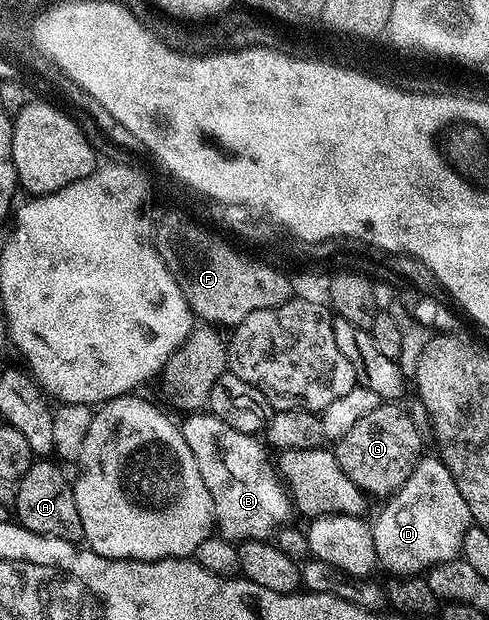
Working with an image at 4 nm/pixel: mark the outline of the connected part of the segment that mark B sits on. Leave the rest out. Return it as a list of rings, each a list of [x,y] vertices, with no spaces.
[[[191,414],[186,417],[187,421],[184,424],[181,424],[181,444],[191,451],[191,460],[195,463],[195,472],[199,475],[199,480],[203,483],[203,488],[207,491],[207,496],[211,499],[211,504],[215,507],[215,520],[219,523],[219,528],[217,528],[218,535],[222,536],[225,540],[230,540],[232,542],[242,542],[244,540],[266,540],[270,541],[274,537],[275,533],[279,531],[280,528],[284,527],[288,523],[287,520],[293,513],[293,501],[277,471],[276,465],[273,463],[272,457],[271,460],[267,457],[268,449],[264,447],[262,443],[258,444],[256,437],[249,432],[238,432],[233,430],[227,424],[221,422],[221,418],[210,414],[204,414],[204,416],[199,416],[203,414]]]

